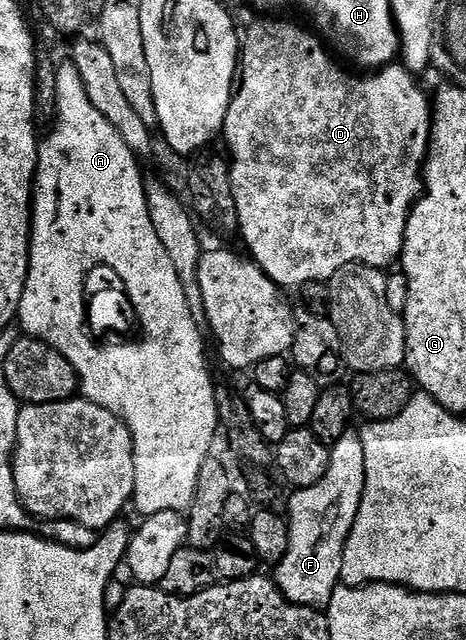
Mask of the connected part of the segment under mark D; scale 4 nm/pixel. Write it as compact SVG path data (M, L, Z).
M262 19L247 29L240 43L240 82L233 92L230 108L226 114L224 140L230 150L228 162L232 177L232 197L236 197L238 231L246 242L245 250L258 268L277 283L279 288L302 287L305 283L329 281L340 269L353 263L369 267L390 269L402 258L404 233L408 217L424 190L424 164L430 150L430 125L432 122L432 99L422 92L415 72L404 65L391 65L373 73L349 75L332 56L327 44L313 30L305 31L286 19Z

